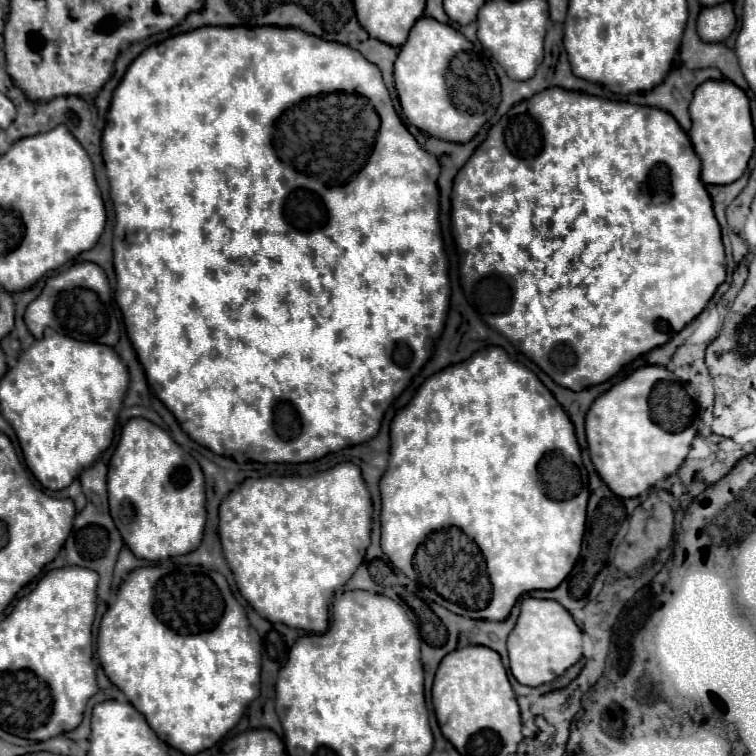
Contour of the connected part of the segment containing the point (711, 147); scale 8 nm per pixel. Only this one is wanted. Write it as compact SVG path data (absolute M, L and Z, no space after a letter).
M709 79L693 91L689 115L693 121L689 129L689 139L703 163L701 169L703 183L727 185L737 181L747 169L747 163L755 149L755 129L751 123L751 109L747 95L731 81Z

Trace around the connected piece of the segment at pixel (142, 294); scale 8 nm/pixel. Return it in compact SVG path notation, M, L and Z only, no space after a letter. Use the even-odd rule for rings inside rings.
M199 27L147 47L129 65L123 81L113 91L101 147L117 215L113 237L113 267L117 273L115 299L151 391L175 415L181 429L199 445L225 457L229 457L227 437L247 435L247 439L235 439L231 459L237 463L241 463L239 459L243 459L243 463L317 461L375 437L385 409L429 359L429 347L435 341L431 331L437 325L437 337L441 335L449 309L447 259L441 249L441 233L437 233L439 161L419 147L395 113L377 65L347 45L331 43L293 27ZM365 97L379 115L378 131L377 113L369 109ZM237 443L243 443L243 455L239 455Z

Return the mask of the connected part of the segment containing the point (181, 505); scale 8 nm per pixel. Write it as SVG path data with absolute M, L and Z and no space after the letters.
M129 419L107 473L109 511L139 559L167 559L197 549L205 527L205 481L199 463L185 453L167 431L147 419Z

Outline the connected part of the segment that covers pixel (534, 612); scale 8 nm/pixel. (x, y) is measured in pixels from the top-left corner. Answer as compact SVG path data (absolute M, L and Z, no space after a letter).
M525 597L521 601L521 613L515 629L507 639L509 667L513 677L521 685L537 687L559 677L565 669L579 661L583 655L583 633L575 625L569 611L557 601Z

